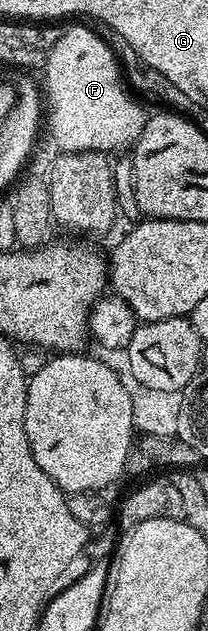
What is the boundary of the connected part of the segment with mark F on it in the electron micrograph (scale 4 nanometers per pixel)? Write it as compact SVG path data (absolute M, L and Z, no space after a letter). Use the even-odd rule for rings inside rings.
M70 26L58 39L54 42L54 47L50 50L50 55L46 58L46 84L44 82L44 102L48 107L48 120L50 116L50 134L49 137L57 146L59 151L70 151L72 153L83 153L85 150L96 150L99 152L121 151L121 146L129 147L131 144L138 141L140 132L146 127L148 117L147 111L142 111L142 106L138 102L139 99L124 85L124 71L118 65L118 58L114 55L113 49L105 40L105 37L100 33L97 34L94 30L89 30L86 26Z

